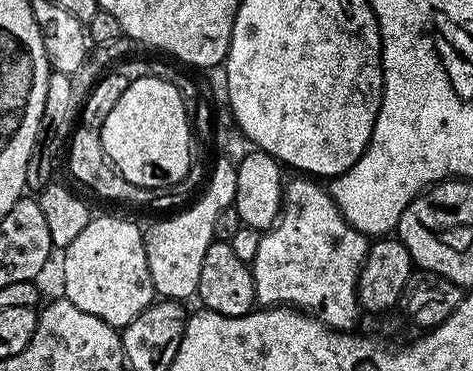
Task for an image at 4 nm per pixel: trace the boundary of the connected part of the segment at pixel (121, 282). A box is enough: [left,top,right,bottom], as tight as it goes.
[62,214,155,329]

